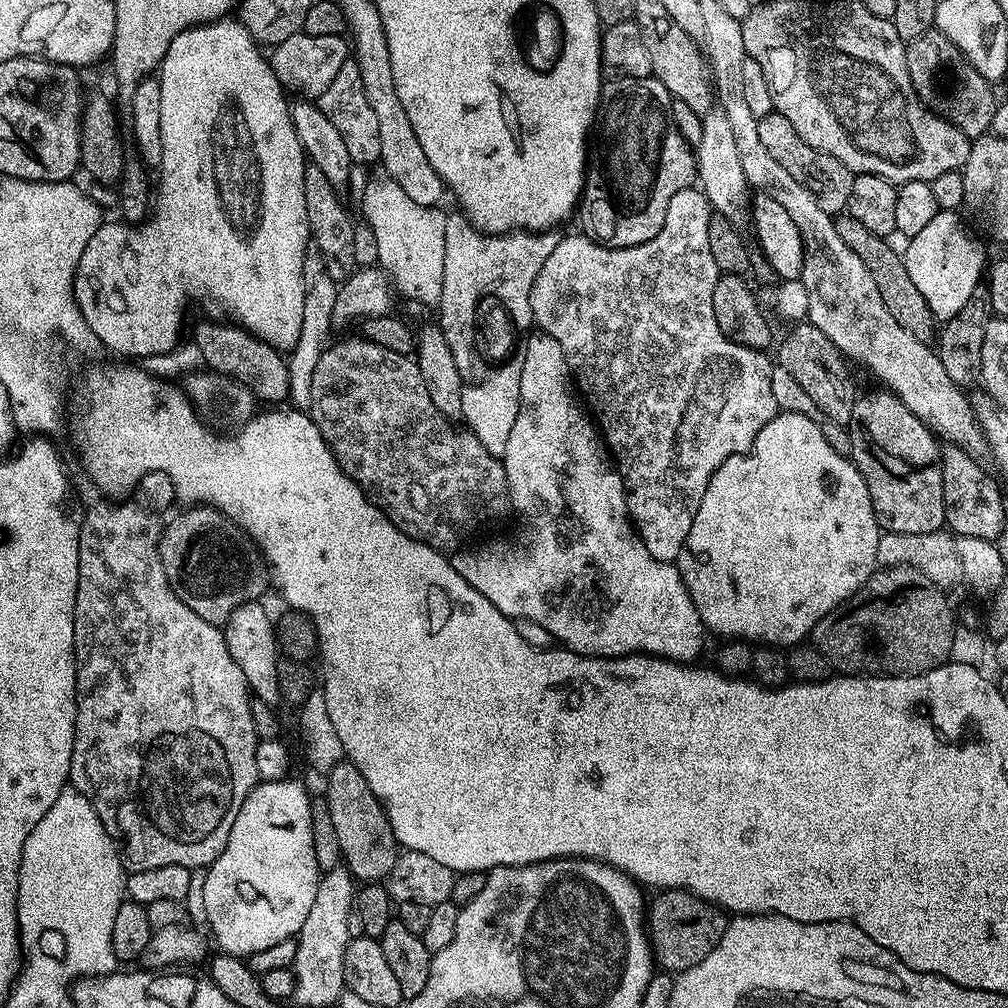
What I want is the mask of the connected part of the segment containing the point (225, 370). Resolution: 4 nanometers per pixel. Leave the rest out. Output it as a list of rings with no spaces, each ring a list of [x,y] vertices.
[[[208,320],[196,328],[194,343],[202,350],[206,365],[211,371],[235,380],[236,383],[249,388],[257,401],[268,406],[280,406],[289,399],[291,390],[288,361],[281,349],[272,348],[265,340],[260,340],[235,322],[215,324]]]

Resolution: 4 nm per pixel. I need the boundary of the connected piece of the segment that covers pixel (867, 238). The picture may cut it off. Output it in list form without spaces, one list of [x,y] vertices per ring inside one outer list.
[[[840,214],[835,217],[835,221],[838,238],[842,238],[842,242],[846,242],[846,246],[850,246],[850,250],[854,250],[862,262],[866,262],[866,270],[870,270],[870,278],[874,278],[874,286],[878,286],[878,294],[882,294],[882,302],[886,302],[886,310],[890,310],[894,322],[898,322],[906,334],[914,334],[914,338],[925,342],[931,341],[931,336],[933,339],[937,335],[938,321],[925,298],[922,298],[921,291],[911,282],[903,255],[899,251],[896,253],[885,237],[870,234],[870,230],[866,230],[858,218]]]

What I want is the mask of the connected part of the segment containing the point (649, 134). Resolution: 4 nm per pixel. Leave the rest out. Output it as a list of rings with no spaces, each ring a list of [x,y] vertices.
[[[653,75],[642,78],[622,76],[605,83],[600,90],[598,105],[598,128],[608,139],[608,149],[604,152],[604,165],[600,176],[589,175],[586,190],[580,194],[578,205],[579,231],[592,237],[598,244],[607,248],[629,248],[650,242],[662,230],[666,222],[666,210],[670,210],[670,198],[678,190],[693,187],[697,179],[696,154],[693,145],[687,144],[672,116],[673,98]]]

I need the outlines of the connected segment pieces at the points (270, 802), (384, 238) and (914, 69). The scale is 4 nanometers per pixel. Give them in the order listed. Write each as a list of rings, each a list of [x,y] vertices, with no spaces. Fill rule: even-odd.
[[[293,778],[266,780],[257,783],[252,793],[242,802],[230,838],[204,876],[204,916],[212,927],[211,939],[221,953],[249,958],[254,953],[277,946],[283,940],[300,935],[302,922],[310,914],[314,894],[318,894],[321,870],[314,858],[314,834],[310,826],[313,797]]]
[[[380,166],[365,182],[358,199],[364,207],[363,219],[373,228],[378,240],[379,267],[391,278],[395,289],[420,304],[439,305],[442,294],[442,266],[444,265],[444,235],[446,216],[439,207],[418,206],[406,198],[402,186],[386,174]]]
[[[931,30],[907,41],[906,70],[910,70],[910,82],[920,95],[920,101],[937,116],[950,121],[969,138],[985,135],[992,127],[992,119],[998,105],[998,97],[992,93],[993,85],[964,57],[962,50],[940,32]]]

